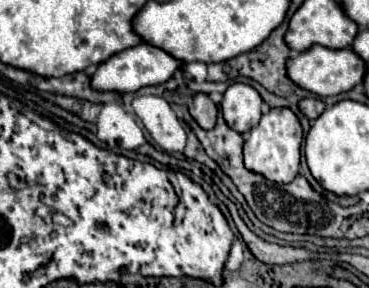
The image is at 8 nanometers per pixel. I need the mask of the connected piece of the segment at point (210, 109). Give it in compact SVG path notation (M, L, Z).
M196 94L192 104L188 106L188 112L198 122L200 128L204 128L204 130L214 128L216 116L218 116L218 108L206 94Z

